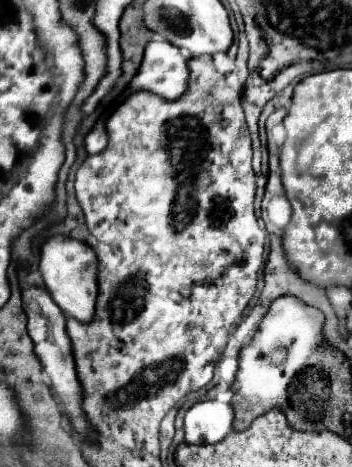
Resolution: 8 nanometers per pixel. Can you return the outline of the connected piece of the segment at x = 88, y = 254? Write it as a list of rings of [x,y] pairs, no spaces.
[[[60,234],[48,238],[40,246],[38,270],[42,274],[44,286],[48,288],[50,296],[66,316],[72,316],[80,322],[92,320],[96,306],[96,292],[98,292],[98,258],[88,244]]]

